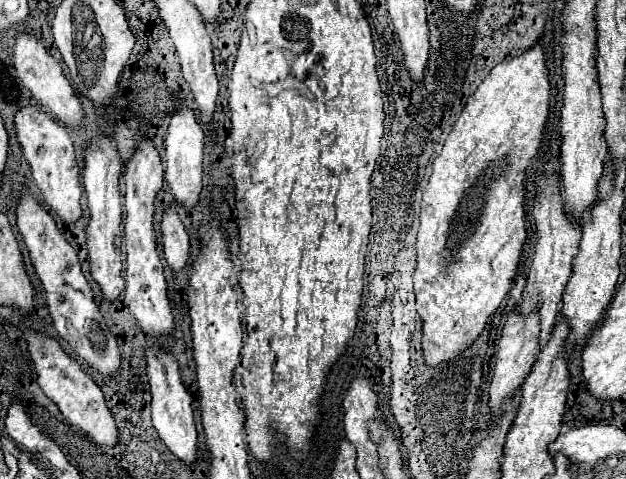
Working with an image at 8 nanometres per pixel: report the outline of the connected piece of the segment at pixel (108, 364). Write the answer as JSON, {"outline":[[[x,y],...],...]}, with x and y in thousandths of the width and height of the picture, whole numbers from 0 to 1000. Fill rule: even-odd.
{"outline":[[[40,407],[30,424],[27,474],[50,532],[56,570],[72,599],[75,641],[78,641],[78,653],[94,704],[117,729],[126,754],[139,754],[149,770],[155,770],[165,783],[187,787],[187,779],[193,775],[190,699],[181,699],[174,678],[168,674],[158,649],[158,637],[152,633],[149,603],[129,570],[120,520],[94,486],[85,453],[50,407]]]}

